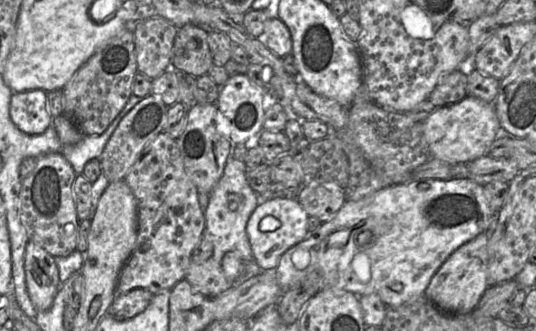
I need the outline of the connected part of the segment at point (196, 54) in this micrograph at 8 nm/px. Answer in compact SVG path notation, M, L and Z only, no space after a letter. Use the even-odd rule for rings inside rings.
M193 23L179 27L172 50L172 66L198 78L207 74L213 64L208 32Z

